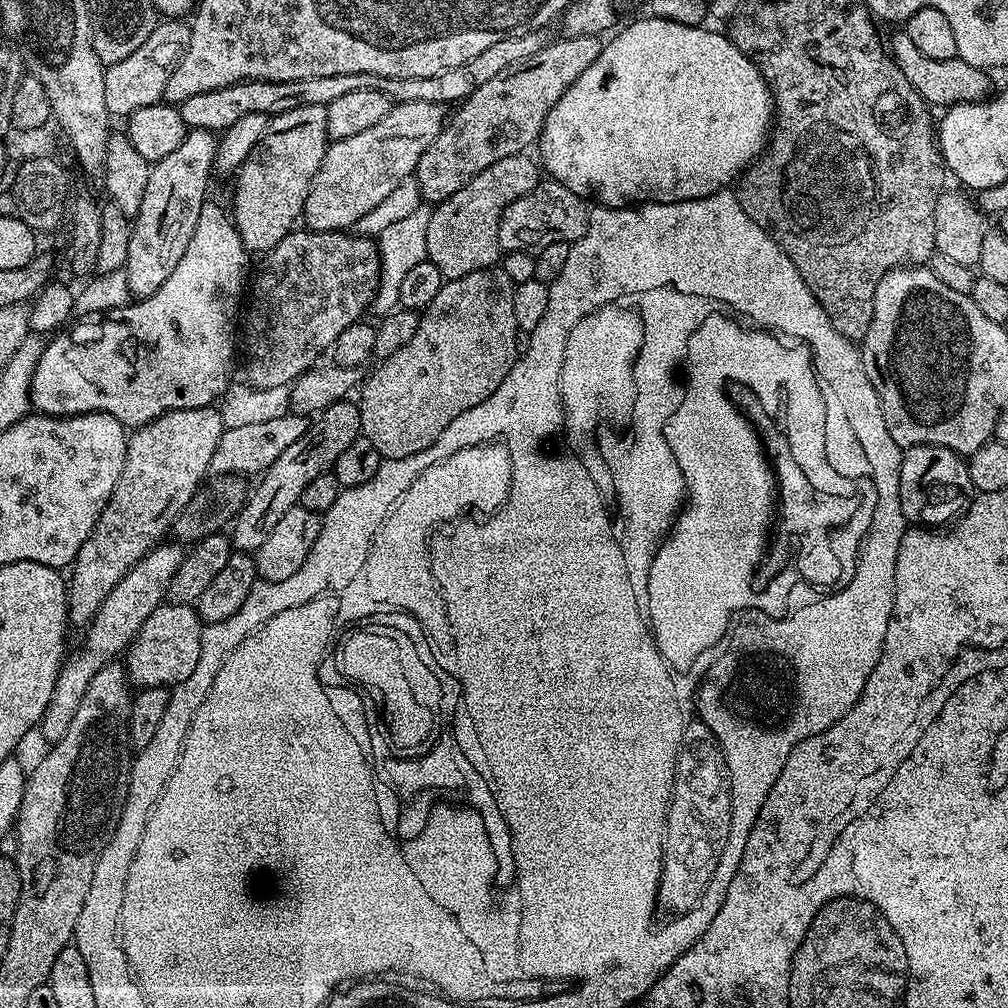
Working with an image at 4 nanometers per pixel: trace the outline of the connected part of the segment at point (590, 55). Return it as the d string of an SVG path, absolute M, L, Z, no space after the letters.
M564 36L559 39L553 44L552 41L545 43L544 48L538 50L538 54L534 54L534 58L530 58L520 67L512 69L503 76L490 78L490 82L478 86L478 90L474 90L474 94L470 94L467 100L460 101L453 111L457 112L453 116L451 113L438 138L430 142L430 146L426 146L426 154L422 154L414 173L421 197L429 205L438 205L446 198L450 198L450 194L458 194L458 190L462 190L462 186L466 186L470 178L482 174L486 166L494 166L494 162L502 158L510 158L519 152L527 153L528 147L531 144L533 147L539 141L540 131L546 122L546 114L554 110L554 102L558 102L558 98L562 98L562 94L566 94L566 90L570 90L570 86L578 82L586 66L596 61L602 47L600 36Z

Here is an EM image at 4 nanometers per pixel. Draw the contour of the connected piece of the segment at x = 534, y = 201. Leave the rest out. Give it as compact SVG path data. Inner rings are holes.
M551 178L536 185L530 194L522 194L502 214L498 222L498 242L501 253L530 252L537 253L541 248L550 246L554 242L562 242L569 246L576 243L588 229L588 213L590 211L585 197L574 194L574 190L566 190Z

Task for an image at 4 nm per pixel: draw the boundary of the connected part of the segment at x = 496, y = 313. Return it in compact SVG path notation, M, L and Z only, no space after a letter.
M500 266L474 270L474 274L445 280L434 302L423 309L414 338L410 338L410 342L406 342L398 354L379 361L369 376L367 373L358 389L360 430L363 436L370 438L370 442L374 442L374 450L378 450L380 457L393 460L426 450L426 446L430 446L434 438L438 438L438 434L442 434L442 430L446 430L446 426L458 418L458 414L466 414L470 406L486 402L486 398L490 398L498 386L502 386L502 378L510 374L517 357L515 289L516 283Z

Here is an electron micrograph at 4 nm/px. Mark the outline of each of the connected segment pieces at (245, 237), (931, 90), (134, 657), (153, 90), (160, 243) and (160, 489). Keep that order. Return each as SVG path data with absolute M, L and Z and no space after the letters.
M323 104L298 106L281 116L273 116L270 128L234 176L236 193L230 203L230 215L244 249L250 254L267 254L297 227L306 194L330 143Z
M900 34L890 40L890 55L896 64L906 74L906 80L918 90L918 94L930 106L936 104L940 110L947 110L954 104L979 104L987 101L993 95L992 80L987 71L978 66L970 66L970 62L962 59L939 60L938 58L928 58L910 42L906 34Z
M165 602L146 618L142 630L126 649L128 679L137 689L168 688L186 682L198 666L202 621L191 604Z
M165 19L157 23L154 34L150 34L150 38L146 38L146 42L142 42L134 54L122 58L122 62L114 62L105 67L106 106L113 117L127 118L142 106L161 103L166 82L170 82L170 74L174 74L186 46L190 46L191 29L191 23L183 19Z
M205 128L191 129L186 138L182 138L178 150L149 167L146 194L142 194L140 213L132 220L130 250L122 269L133 297L154 294L154 290L174 274L174 266L178 266L182 254L186 254L194 226L198 226L198 214L202 214L202 206L209 199L208 183L214 177L217 143L217 133Z
M215 407L187 408L167 412L143 424L129 435L126 462L122 466L122 474L118 474L118 482L98 518L94 522L94 530L82 542L76 559L70 565L72 580L67 585L68 623L75 626L87 626L94 614L98 614L98 606L118 582L131 570L147 552L152 551L165 539L164 536L179 520L181 512L193 503L192 495L205 483L204 476L209 475L210 458L214 458L214 446L218 446L218 438L222 438L225 427L219 411Z

